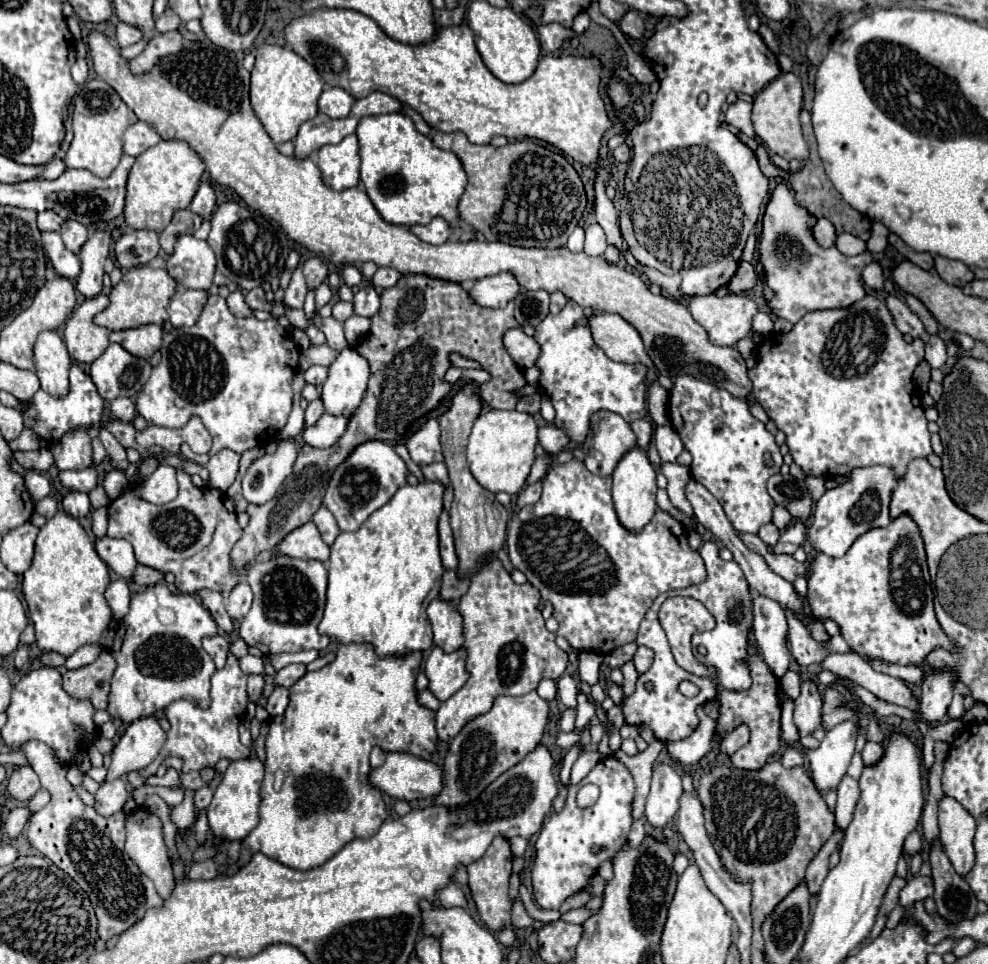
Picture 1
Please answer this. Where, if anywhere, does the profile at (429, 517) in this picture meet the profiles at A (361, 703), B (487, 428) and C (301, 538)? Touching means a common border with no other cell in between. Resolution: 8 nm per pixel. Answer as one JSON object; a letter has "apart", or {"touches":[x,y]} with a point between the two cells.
{"A":{"touches":[375,650]},"B":"apart","C":{"touches":[328,553]}}

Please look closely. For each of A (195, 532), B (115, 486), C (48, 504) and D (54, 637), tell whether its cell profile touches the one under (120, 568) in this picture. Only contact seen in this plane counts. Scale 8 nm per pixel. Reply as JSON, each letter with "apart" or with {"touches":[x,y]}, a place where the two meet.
{"A":{"touches":[129,543]},"B":"apart","C":"apart","D":{"touches":[101,558]}}

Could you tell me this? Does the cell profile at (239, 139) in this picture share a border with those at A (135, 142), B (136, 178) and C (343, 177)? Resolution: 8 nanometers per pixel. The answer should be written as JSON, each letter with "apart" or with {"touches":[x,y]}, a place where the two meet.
{"A":{"touches":[150,126]},"B":{"touches":[189,147]},"C":{"touches":[327,184]}}

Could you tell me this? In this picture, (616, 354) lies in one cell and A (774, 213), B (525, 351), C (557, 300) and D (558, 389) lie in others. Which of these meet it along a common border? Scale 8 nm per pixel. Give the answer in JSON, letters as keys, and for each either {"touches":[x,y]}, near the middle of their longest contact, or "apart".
{"A":"apart","B":"apart","C":"apart","D":{"touches":[607,354]}}

